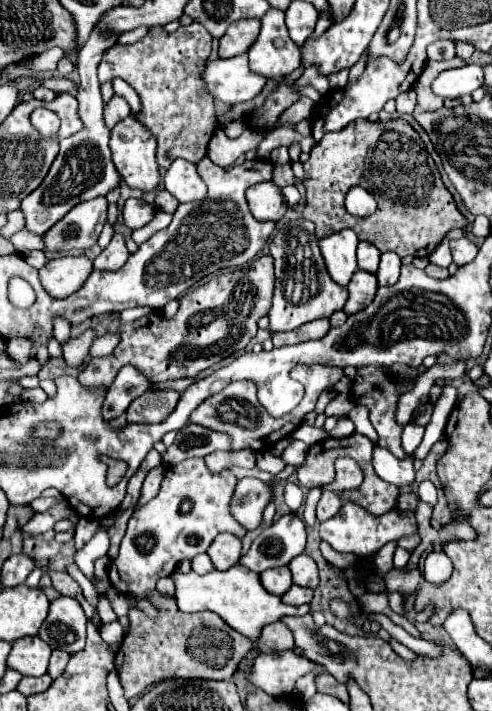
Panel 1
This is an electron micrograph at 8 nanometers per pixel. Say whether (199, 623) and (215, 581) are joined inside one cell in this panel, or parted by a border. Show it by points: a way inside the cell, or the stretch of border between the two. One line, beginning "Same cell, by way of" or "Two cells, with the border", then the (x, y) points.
Two cells, with the border (175, 596), (178, 608), (182, 612), (201, 613), (201, 611), (211, 611), (211, 613), (218, 614), (231, 629), (235, 630), (235, 633), (238, 633)

